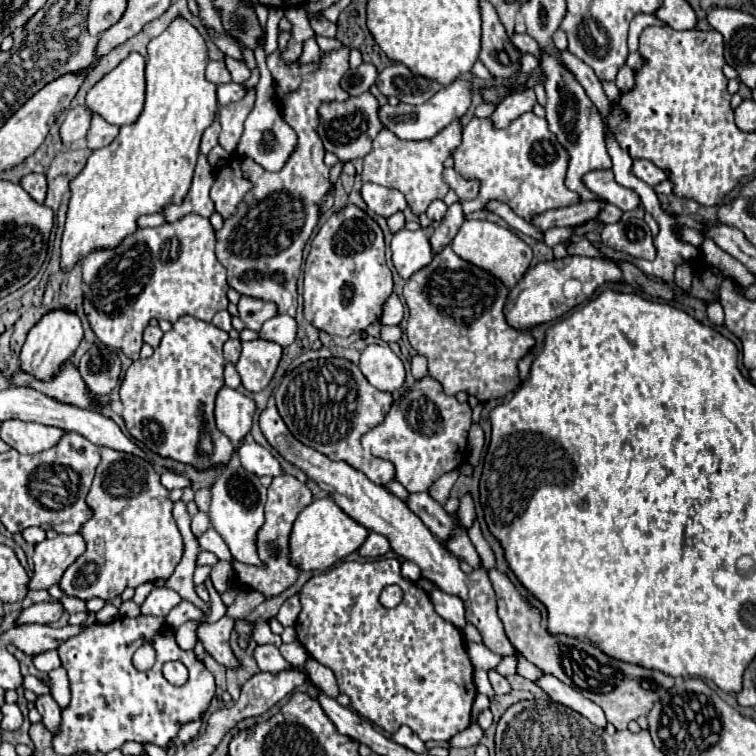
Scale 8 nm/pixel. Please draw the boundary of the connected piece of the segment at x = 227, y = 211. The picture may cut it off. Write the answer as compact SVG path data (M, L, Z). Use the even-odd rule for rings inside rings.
M230 157L230 161L218 169L210 197L216 203L216 211L226 219L236 211L240 197L244 197L248 189L252 189L252 185L248 185L240 173L240 157Z

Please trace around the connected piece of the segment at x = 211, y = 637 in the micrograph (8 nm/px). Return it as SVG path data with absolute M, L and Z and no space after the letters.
M222 617L216 623L202 621L196 627L196 637L204 645L206 653L210 653L220 665L236 667L238 661L230 651L230 633L232 633L232 617Z

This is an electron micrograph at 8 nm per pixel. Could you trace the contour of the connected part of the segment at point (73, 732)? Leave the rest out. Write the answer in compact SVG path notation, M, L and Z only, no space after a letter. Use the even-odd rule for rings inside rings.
M144 615L134 619L120 617L108 625L94 623L84 633L80 633L80 637L70 637L60 645L58 655L62 659L64 669L68 671L72 701L70 707L62 710L60 731L53 735L52 745L58 755L98 753L98 751L108 753L112 749L118 749L124 741L152 743L162 749L168 749L184 723L196 721L206 713L210 699L214 697L212 673L194 659L192 651L182 651L176 645L174 635L164 637L164 633L160 633L160 625L164 625L162 617L144 617ZM144 641L152 641L156 649L156 663L148 671L136 671L136 667L132 665L132 655ZM166 661L182 661L186 665L190 675L182 687L176 687L164 679L162 665Z

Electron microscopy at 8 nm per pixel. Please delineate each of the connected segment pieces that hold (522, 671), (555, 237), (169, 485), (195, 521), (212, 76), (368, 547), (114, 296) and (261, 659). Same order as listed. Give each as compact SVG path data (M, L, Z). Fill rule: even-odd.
M514 651L514 657L516 657L516 661L518 661L518 665L516 665L516 673L518 673L518 675L522 675L522 677L526 677L526 679L532 681L532 677L536 677L536 673L542 673L540 669L536 669L536 665L532 665L530 661L526 661L522 653Z
M569 226L552 227L552 229L548 229L546 235L544 235L544 243L550 245L550 247L554 247L556 243L566 243L568 239L570 240L570 236L573 234L573 228L573 226Z
M163 473L161 475L161 483L169 490L184 489L190 485L190 481L186 478L174 474L174 473Z
M196 513L194 517L192 517L192 531L194 531L194 535L198 537L198 535L202 535L206 529L210 527L210 517L206 515L206 513Z
M208 61L206 67L206 79L220 85L220 83L228 83L230 81L230 73L224 65L224 61Z
M370 533L368 539L364 541L364 545L358 549L358 553L360 553L362 557L372 557L372 559L374 559L374 557L386 555L390 549L392 549L392 547L390 547L390 543L388 543L388 539L386 539L384 535Z
M188 215L176 223L166 223L162 227L138 229L132 237L124 239L120 249L108 253L90 253L82 263L82 291L84 291L84 313L98 341L122 351L132 361L140 357L140 347L144 343L142 335L150 319L166 319L176 323L182 315L192 315L202 321L212 321L214 313L228 307L228 281L226 269L214 255L214 227L208 219L200 215ZM174 237L180 243L178 255L174 259Z
M260 645L256 647L256 661L258 661L258 667L260 671L266 671L266 673L280 673L280 671L286 671L286 669L298 669L306 675L306 671L302 667L292 667L278 651L278 647L274 645Z

